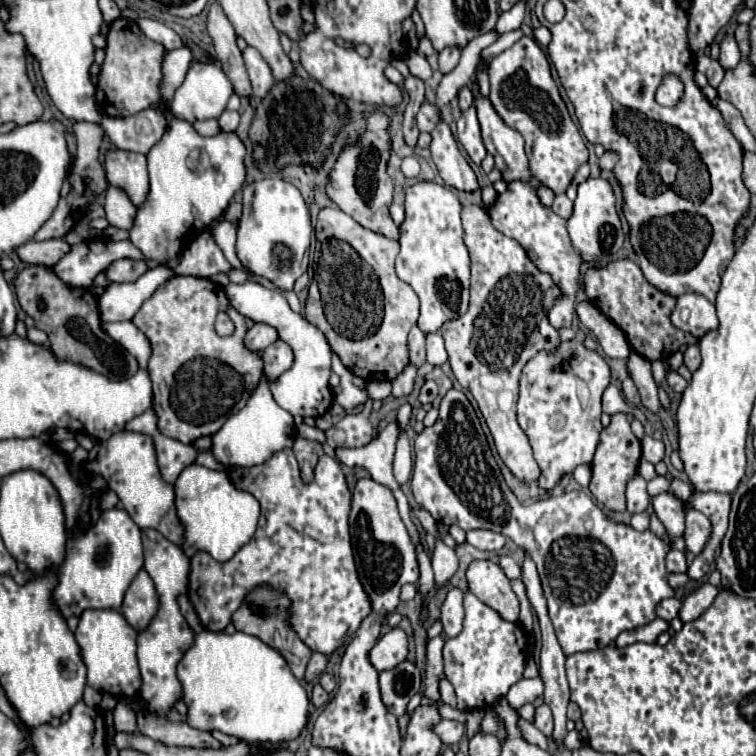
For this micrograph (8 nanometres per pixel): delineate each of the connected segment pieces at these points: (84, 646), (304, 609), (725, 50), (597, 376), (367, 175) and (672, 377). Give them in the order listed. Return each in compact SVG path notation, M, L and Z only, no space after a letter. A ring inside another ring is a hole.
M89 609L79 617L75 639L81 647L81 659L87 667L87 685L95 691L123 697L135 697L141 687L141 675L135 657L137 631L115 609Z
M283 449L261 465L233 467L227 475L237 489L249 491L259 501L261 517L253 539L229 561L219 563L205 551L197 551L191 557L189 599L203 627L223 631L245 601L245 595L253 587L267 585L289 597L289 625L299 639L311 651L333 655L371 611L369 595L365 595L357 579L349 539L351 493L341 463L323 455L317 463L315 479L305 483L293 451Z
M733 35L723 37L723 41L721 41L721 57L719 57L719 63L723 65L723 69L733 69L739 63L739 59L741 59L741 55L739 55L735 37Z
M577 339L563 341L553 351L539 351L523 367L517 421L541 469L541 489L551 491L565 475L571 475L577 465L593 461L603 431L601 395L609 383L611 371L607 361Z
M373 111L365 113L367 129L355 143L349 143L341 149L327 185L327 197L359 225L389 239L399 239L399 229L389 215L389 205L393 203L393 179L387 173L387 163L391 157L391 119L385 113Z
M671 371L671 373L667 375L667 383L669 383L669 387L671 387L673 391L677 391L677 393L683 393L685 387L687 387L687 381L685 381L679 373L675 373L675 371Z

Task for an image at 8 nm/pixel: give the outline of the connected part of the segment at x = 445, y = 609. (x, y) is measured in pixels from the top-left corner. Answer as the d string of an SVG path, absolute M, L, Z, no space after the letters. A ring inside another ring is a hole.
M453 587L443 605L441 605L441 621L443 621L443 633L445 637L455 637L461 631L463 625L463 593Z

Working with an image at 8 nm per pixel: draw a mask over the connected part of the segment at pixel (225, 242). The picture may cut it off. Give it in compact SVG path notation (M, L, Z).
M223 219L223 221L215 227L213 235L215 235L215 243L221 247L221 251L223 251L225 257L227 257L227 261L229 261L233 267L241 267L241 269L243 269L243 265L239 263L239 259L237 259L237 255L235 255L237 225L231 223L231 221L227 221L227 219Z

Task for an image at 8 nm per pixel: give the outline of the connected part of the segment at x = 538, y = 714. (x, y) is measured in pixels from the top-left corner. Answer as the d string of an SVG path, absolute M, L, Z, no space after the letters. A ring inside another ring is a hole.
M539 705L535 711L535 727L543 731L547 737L553 733L553 713L549 711L549 705Z

